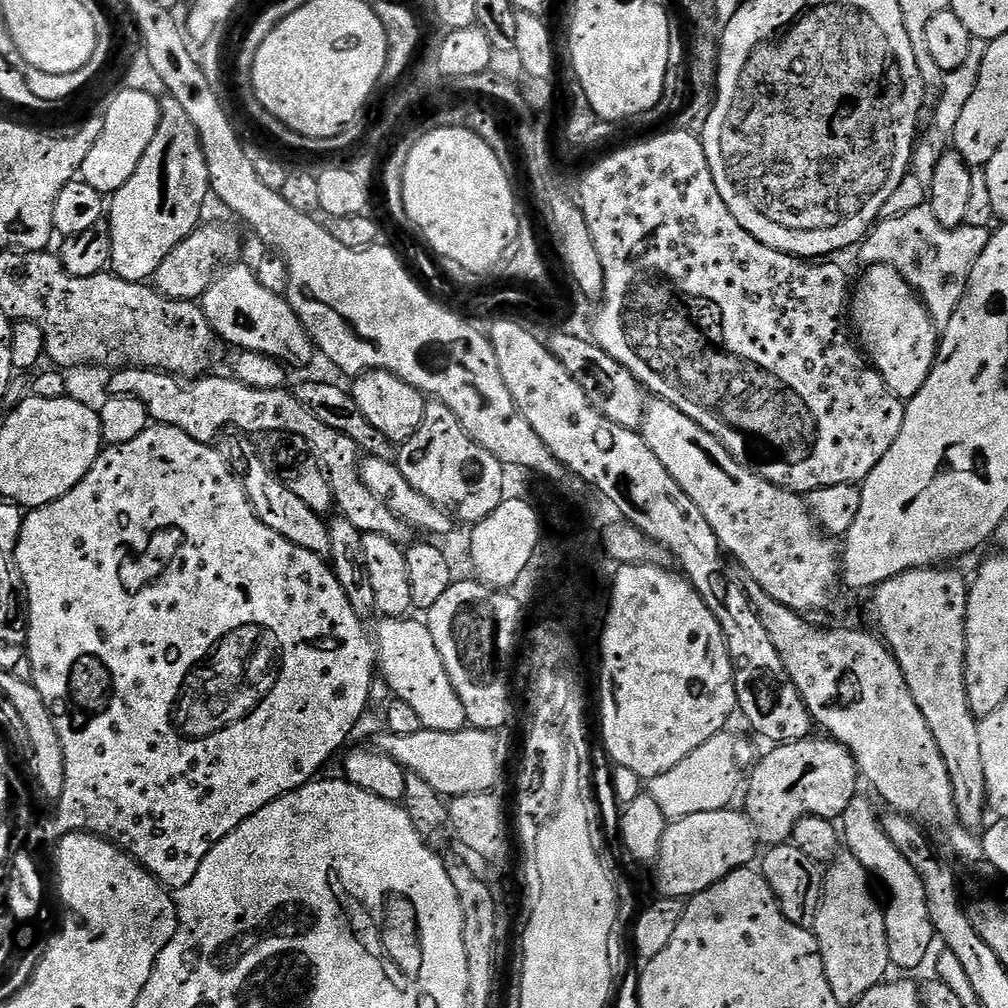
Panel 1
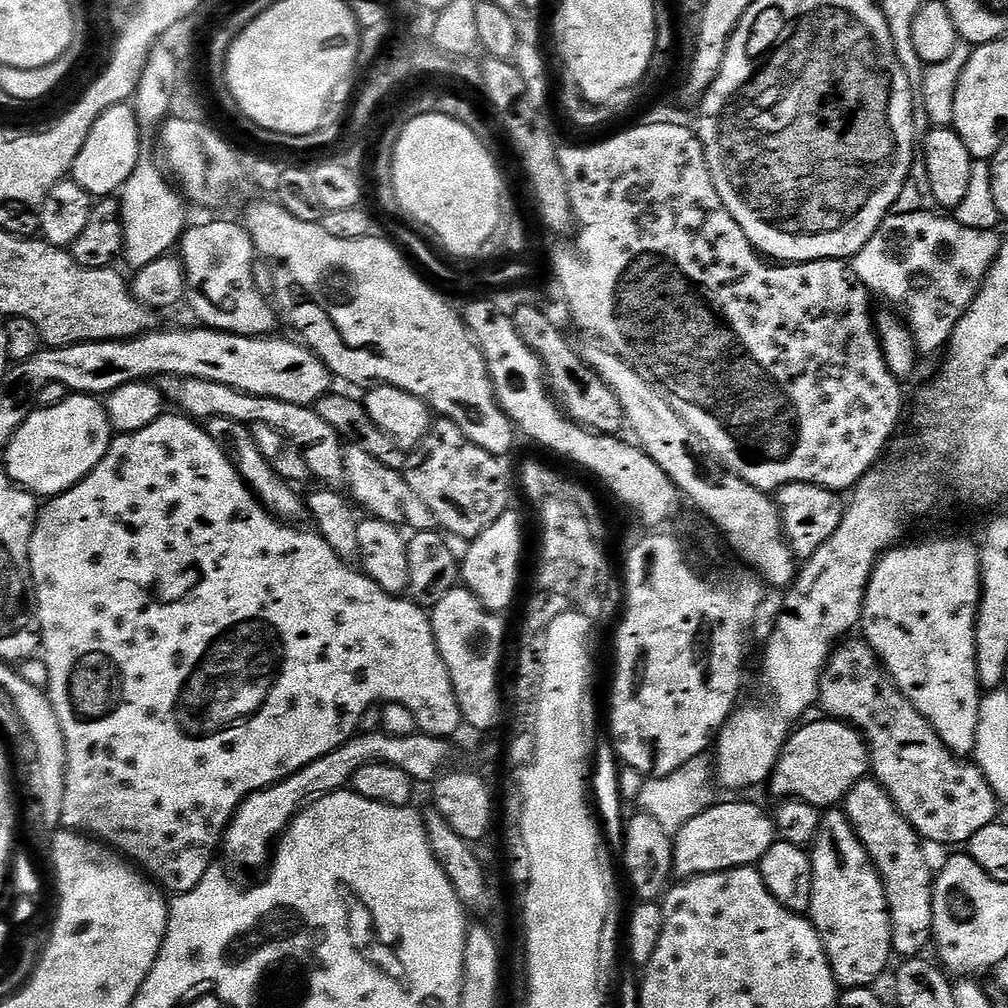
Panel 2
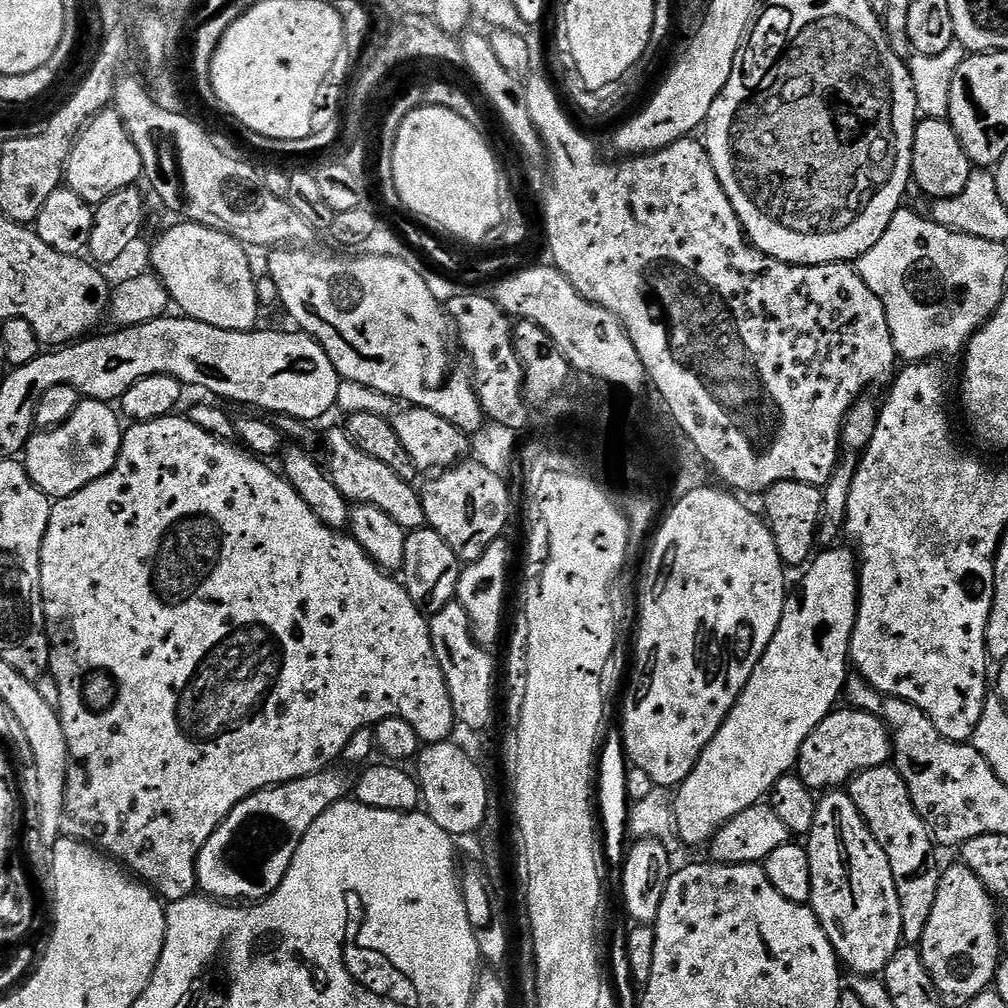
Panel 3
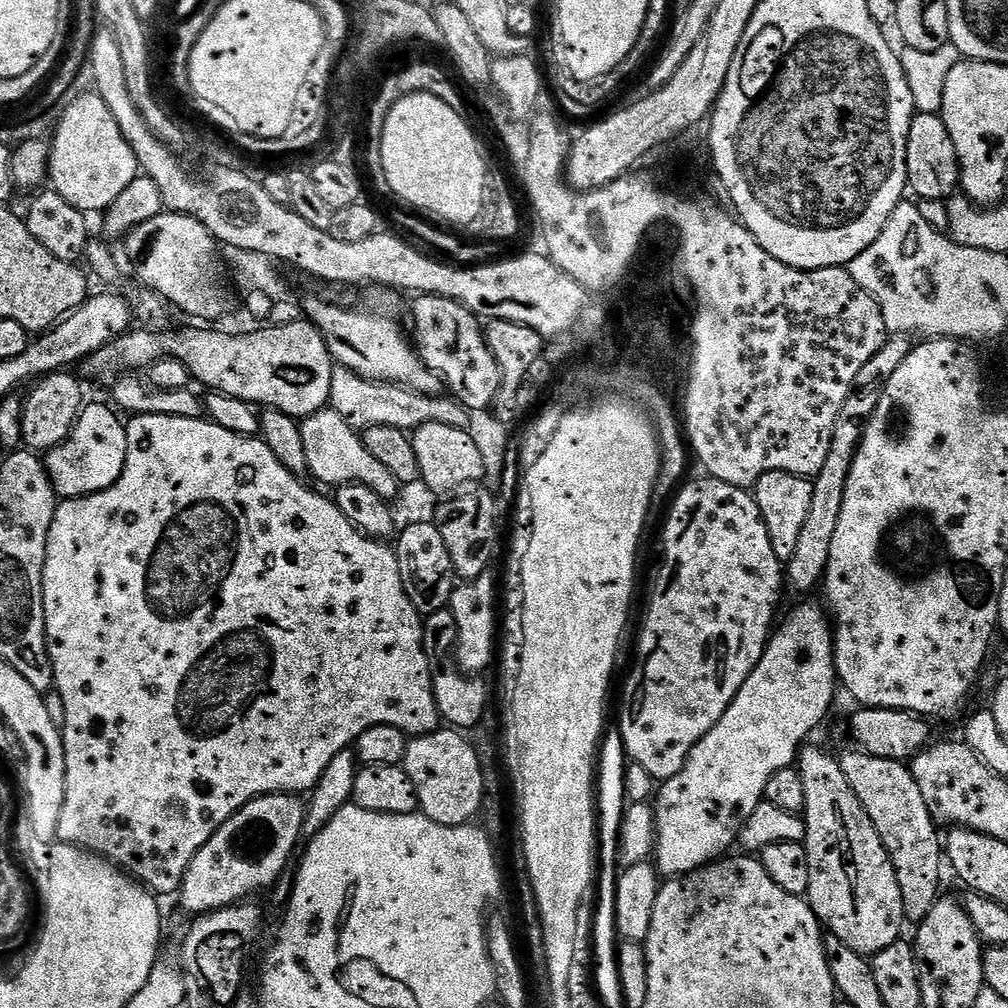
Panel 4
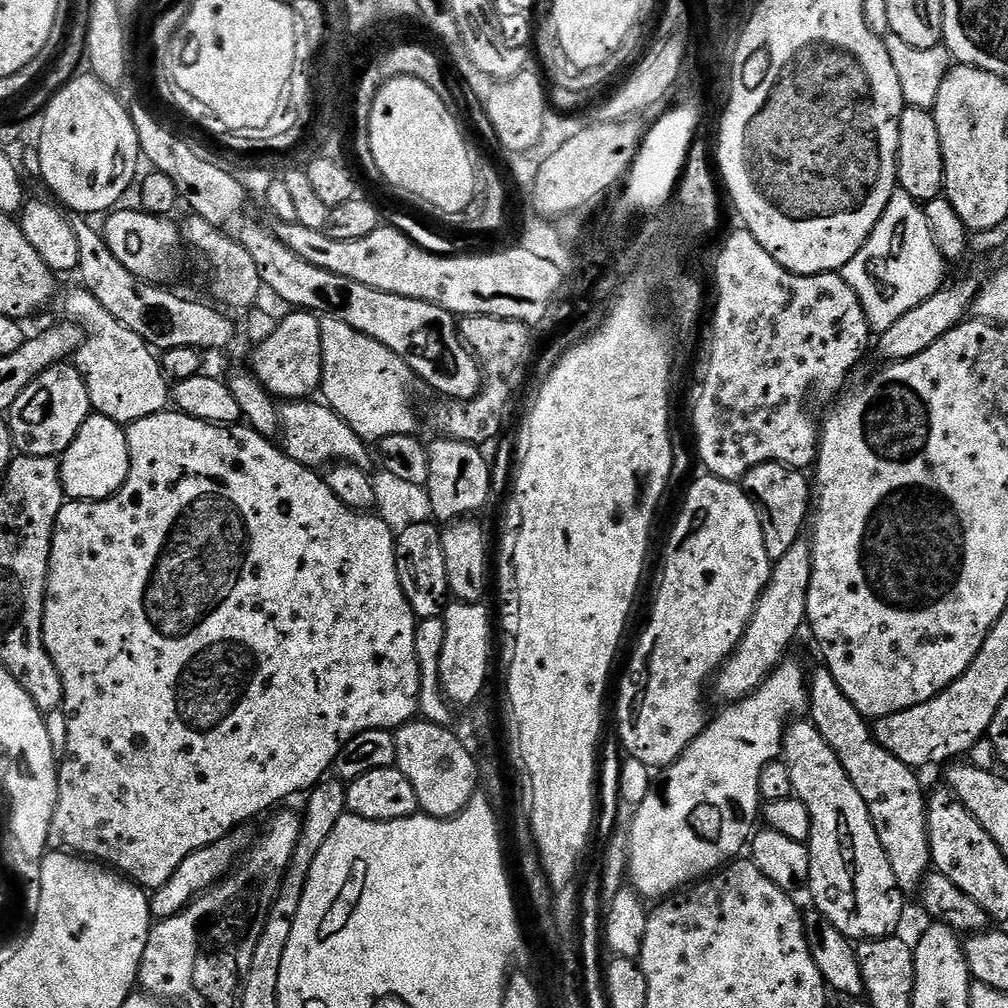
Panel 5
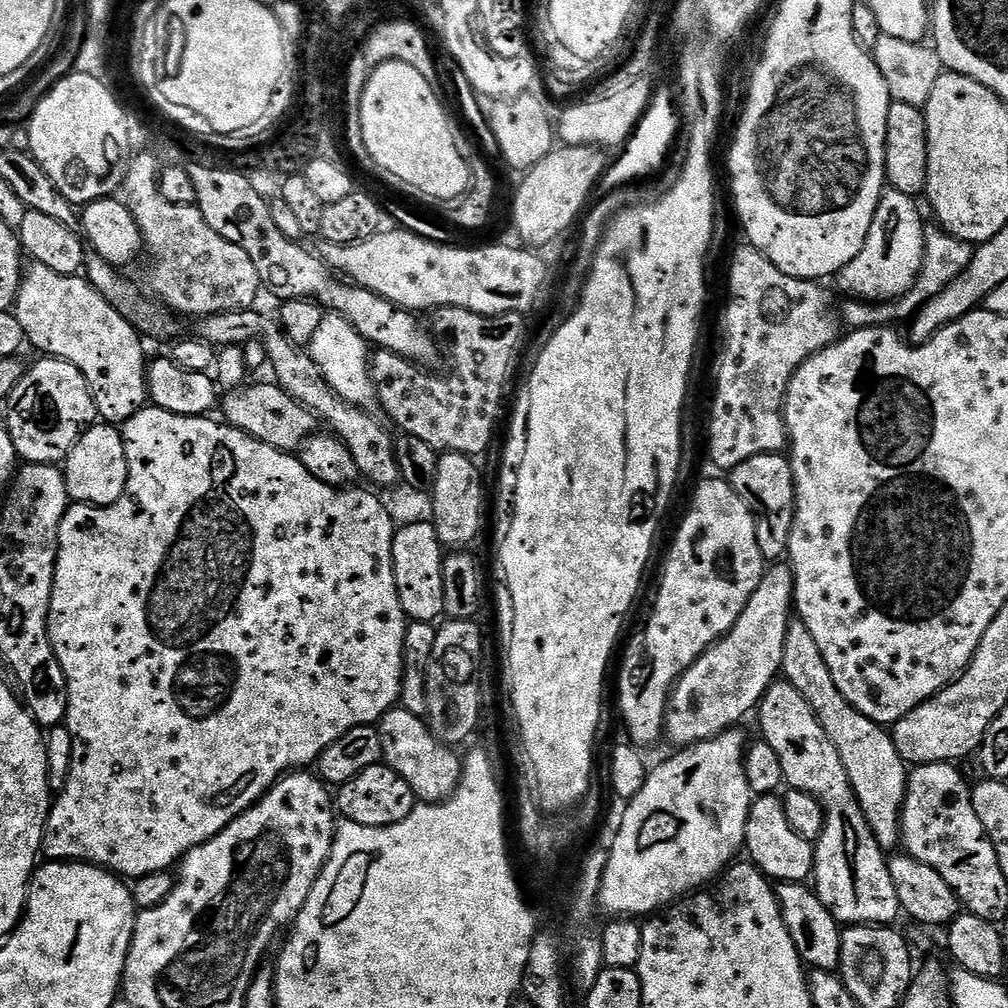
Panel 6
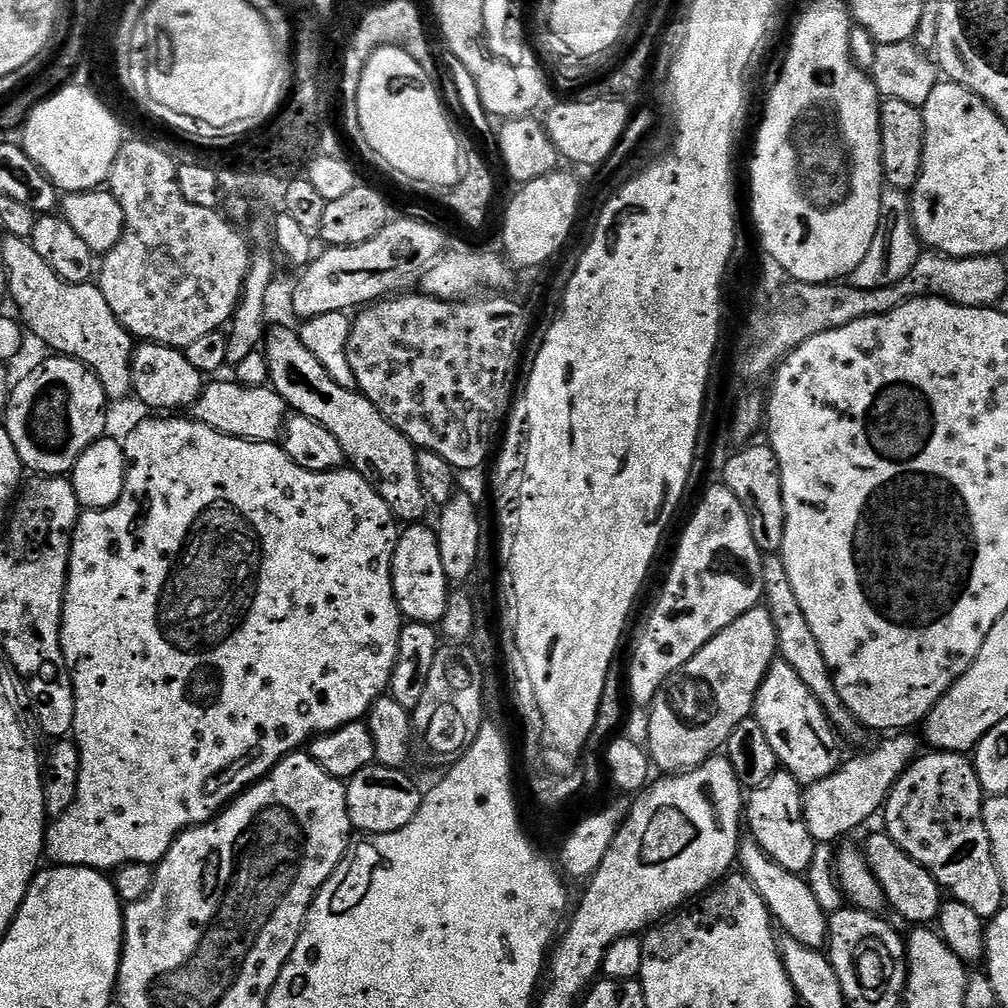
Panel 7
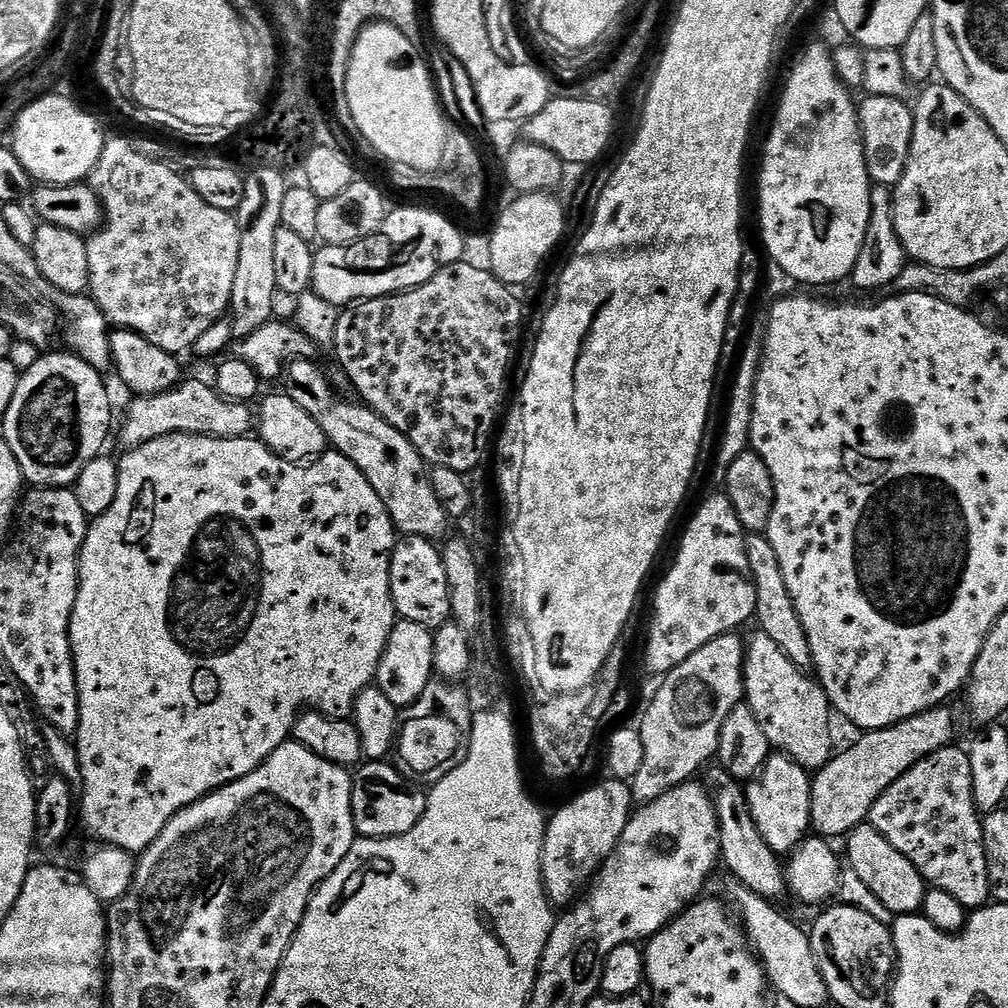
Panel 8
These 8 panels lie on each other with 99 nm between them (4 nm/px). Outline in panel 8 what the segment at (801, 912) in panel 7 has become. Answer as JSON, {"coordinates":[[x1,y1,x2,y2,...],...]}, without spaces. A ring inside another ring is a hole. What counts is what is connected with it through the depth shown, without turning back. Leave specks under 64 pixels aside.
{"coordinates":[[719,766,707,769,708,777,702,780,708,795,712,797,712,805,720,823,720,860,728,867,731,879,737,884,754,890,754,894,777,898,786,892,786,868,781,857,776,855,762,834,758,834,758,826,754,826,754,818,750,814,748,794,745,785,735,780,726,770]]}

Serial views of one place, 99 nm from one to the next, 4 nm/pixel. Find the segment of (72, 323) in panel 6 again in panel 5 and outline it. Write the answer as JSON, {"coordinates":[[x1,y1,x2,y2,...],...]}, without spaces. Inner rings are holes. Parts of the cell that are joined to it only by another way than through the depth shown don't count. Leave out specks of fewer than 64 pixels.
{"coordinates":[[76,286,73,292,64,296,64,312,69,321,86,329,82,346,74,357,74,367,82,374,86,390,95,415,105,416,122,426,150,418,170,408,172,389,170,381,160,367,160,356,145,342,134,334,122,322,114,318,82,286]]}

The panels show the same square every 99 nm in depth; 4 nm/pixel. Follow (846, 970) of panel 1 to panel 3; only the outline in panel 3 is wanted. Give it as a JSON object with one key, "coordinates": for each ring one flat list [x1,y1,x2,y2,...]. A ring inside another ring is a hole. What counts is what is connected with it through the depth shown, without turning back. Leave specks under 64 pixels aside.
{"coordinates":[[828,790,819,797,814,826,808,831,806,847,810,858,812,875,812,898,810,907,818,918,836,958,849,973,857,976,879,977,902,946,902,906,898,902,898,886,894,886,894,874,886,858,886,850,878,846,868,824,858,814,858,806,848,797,847,791]]}

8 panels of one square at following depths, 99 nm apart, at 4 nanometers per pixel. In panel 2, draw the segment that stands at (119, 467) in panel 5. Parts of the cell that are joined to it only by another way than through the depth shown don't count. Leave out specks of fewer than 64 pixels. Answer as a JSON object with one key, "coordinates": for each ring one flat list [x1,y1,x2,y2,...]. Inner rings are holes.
{"coordinates":[[69,394,58,406,49,408,37,407,22,422,18,434,10,440,10,446,2,453,2,467,8,476,20,488,32,493,37,498,51,498,61,496,78,482,82,482,102,462,112,444,114,433,112,423,108,421,108,411,97,397,83,394]]}

